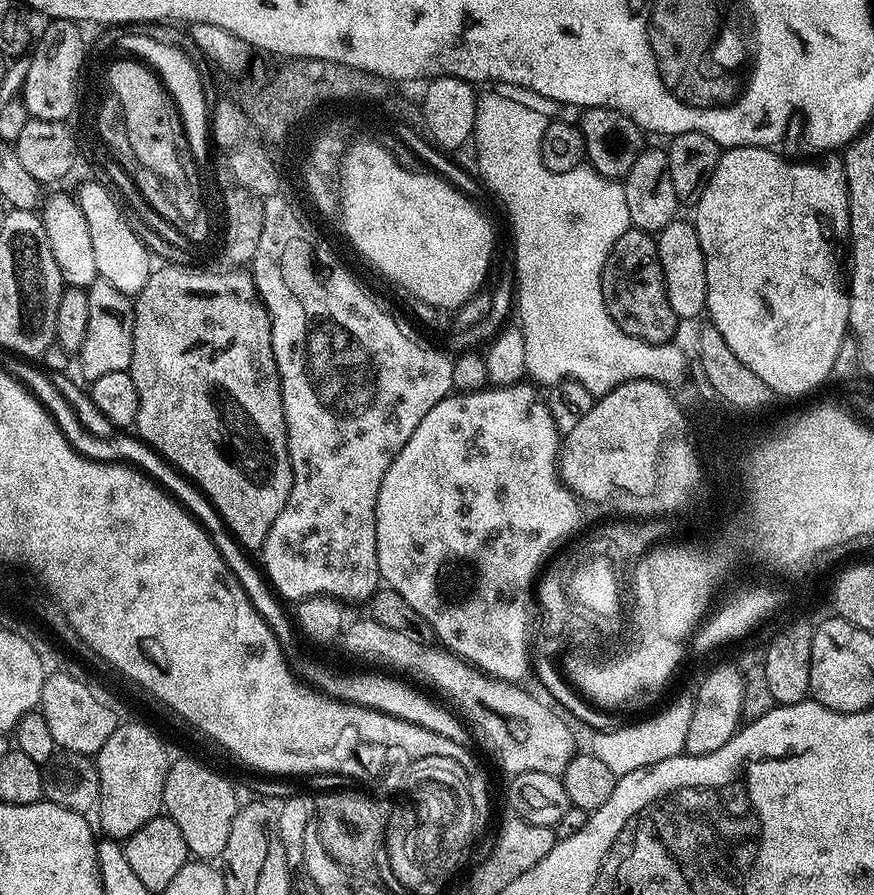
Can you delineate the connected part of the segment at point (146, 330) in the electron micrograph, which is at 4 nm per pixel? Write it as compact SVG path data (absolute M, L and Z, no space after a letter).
M157 267L153 271L152 277L146 282L146 286L142 286L142 290L134 297L132 305L134 310L134 350L130 358L130 366L128 371L132 373L134 378L134 386L138 386L138 398L140 405L138 406L138 418L136 419L134 428L138 436L145 443L151 445L157 452L168 461L175 469L179 470L197 486L212 503L212 507L216 509L216 515L222 521L223 527L231 532L236 538L236 543L245 550L263 549L266 542L266 534L270 534L270 526L274 526L274 518L278 518L278 514L282 514L282 506L286 506L286 498L290 498L290 486L292 485L292 463L290 462L290 454L288 453L288 431L286 430L286 418L284 417L284 403L282 402L282 390L280 389L280 375L278 374L278 366L274 358L274 346L272 345L272 323L268 317L268 311L264 309L264 304L260 301L260 295L256 293L256 283L253 282L251 275L244 270L235 270L229 272L213 272L201 271L199 267L195 268L160 268Z

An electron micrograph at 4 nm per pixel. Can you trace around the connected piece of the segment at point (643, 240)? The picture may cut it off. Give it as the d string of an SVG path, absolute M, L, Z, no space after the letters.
M630 227L621 238L618 238L603 266L602 294L607 312L624 333L646 341L647 344L666 344L675 339L674 334L680 326L680 319L674 314L666 296L665 278L662 274L660 260L657 258L656 239L651 233Z

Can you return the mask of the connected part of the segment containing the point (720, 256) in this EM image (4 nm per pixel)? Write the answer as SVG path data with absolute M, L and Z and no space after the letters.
M771 147L767 148L730 148L721 151L720 161L714 170L714 174L710 178L710 182L706 186L706 190L702 194L702 198L694 205L694 223L696 233L698 234L698 242L702 242L702 254L706 258L706 298L708 299L708 307L706 309L707 319L718 330L718 334L722 334L722 338L726 338L726 346L730 346L730 350L734 350L734 354L738 358L738 362L742 362L746 366L750 366L750 370L754 370L754 374L758 374L758 378L762 378L762 382L766 382L766 386L772 389L777 397L779 396L804 396L807 392L812 392L827 376L833 375L832 367L834 366L834 358L838 358L838 346L842 346L842 338L849 335L848 327L848 288L846 280L840 277L840 243L845 243L848 236L848 183L846 182L846 174L844 173L844 162L839 155L832 154L828 161L825 162L824 168L819 168L816 164L791 164L788 160L783 160Z

